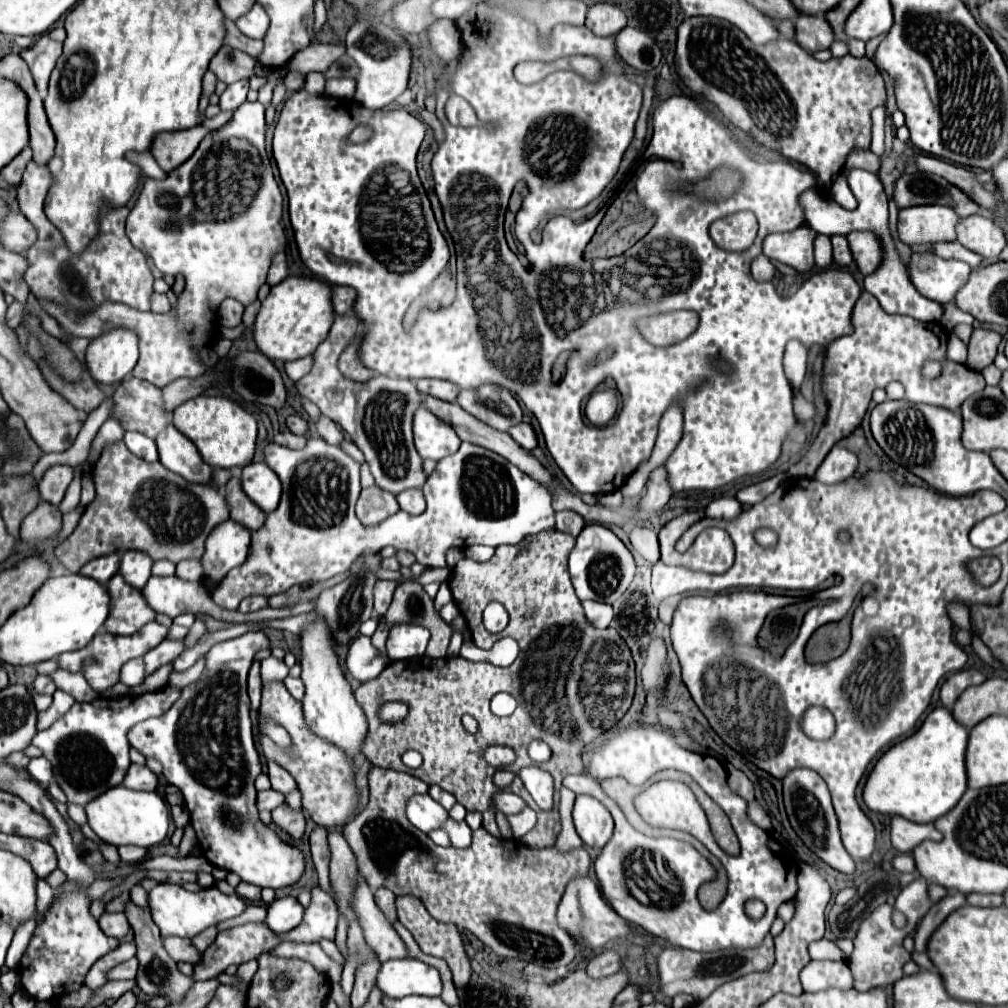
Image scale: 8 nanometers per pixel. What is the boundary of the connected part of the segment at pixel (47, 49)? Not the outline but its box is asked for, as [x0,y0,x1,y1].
[21,35,63,97]

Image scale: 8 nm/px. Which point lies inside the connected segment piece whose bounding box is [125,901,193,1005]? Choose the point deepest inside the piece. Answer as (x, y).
(158, 975)

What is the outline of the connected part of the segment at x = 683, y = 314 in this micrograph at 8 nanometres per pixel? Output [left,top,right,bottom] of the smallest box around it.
[639,311,699,347]

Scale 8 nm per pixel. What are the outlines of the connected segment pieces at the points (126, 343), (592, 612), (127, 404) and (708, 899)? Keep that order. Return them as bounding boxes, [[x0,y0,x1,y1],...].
[[85,329,139,385],[581,601,613,629],[111,377,169,439],[699,867,727,909]]

